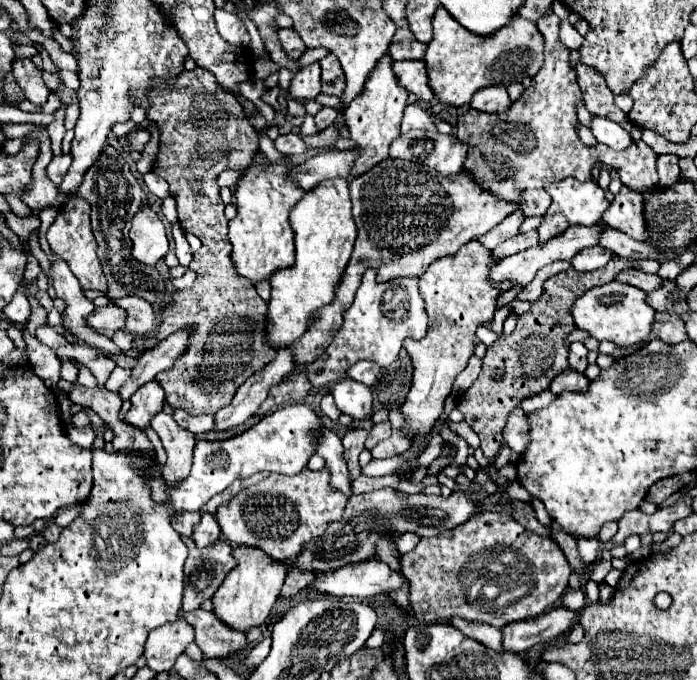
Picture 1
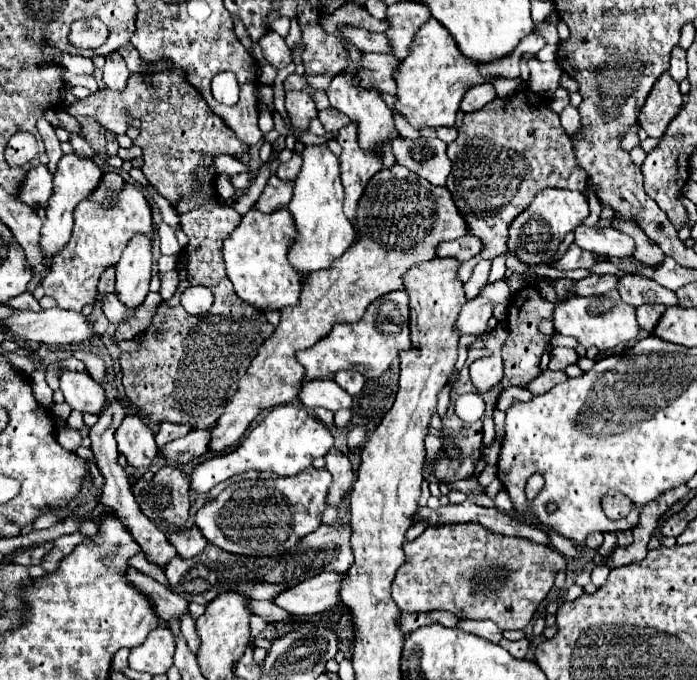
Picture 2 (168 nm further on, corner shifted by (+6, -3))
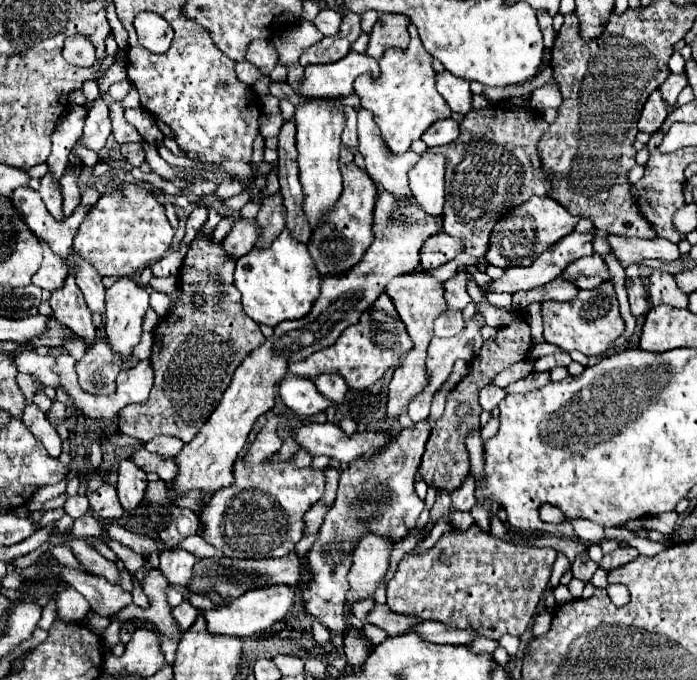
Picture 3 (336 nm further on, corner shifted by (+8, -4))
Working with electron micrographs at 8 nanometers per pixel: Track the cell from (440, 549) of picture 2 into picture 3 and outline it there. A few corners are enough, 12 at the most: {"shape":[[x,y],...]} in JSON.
{"shape":[[478,526],[406,554],[388,608],[522,636],[554,548]]}

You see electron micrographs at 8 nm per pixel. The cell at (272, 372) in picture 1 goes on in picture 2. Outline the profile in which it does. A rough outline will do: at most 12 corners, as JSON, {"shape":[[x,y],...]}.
{"shape":[[214,427],[192,429],[160,453],[172,465],[208,451]]}

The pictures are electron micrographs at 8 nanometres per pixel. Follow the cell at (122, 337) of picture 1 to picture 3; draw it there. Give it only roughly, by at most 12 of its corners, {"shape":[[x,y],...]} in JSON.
{"shape":[[144,332],[140,344],[134,350],[134,358],[148,360],[152,354],[150,332]]}

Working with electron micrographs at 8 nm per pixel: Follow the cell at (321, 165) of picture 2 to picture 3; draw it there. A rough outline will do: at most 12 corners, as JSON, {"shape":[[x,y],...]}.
{"shape":[[344,104],[296,108],[304,212],[318,226],[340,192]]}

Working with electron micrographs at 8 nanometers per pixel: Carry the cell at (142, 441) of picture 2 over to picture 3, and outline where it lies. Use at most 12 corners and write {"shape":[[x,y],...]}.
{"shape":[[132,460],[118,466],[118,498],[138,514],[148,480]]}

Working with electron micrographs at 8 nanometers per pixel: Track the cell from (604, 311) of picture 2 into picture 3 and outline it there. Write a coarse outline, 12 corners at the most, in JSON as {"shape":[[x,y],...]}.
{"shape":[[612,282],[542,302],[544,340],[602,356],[624,322]]}

